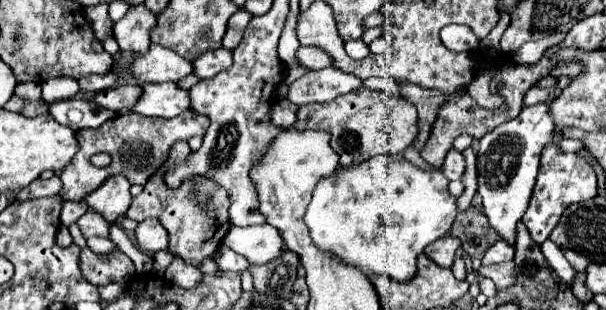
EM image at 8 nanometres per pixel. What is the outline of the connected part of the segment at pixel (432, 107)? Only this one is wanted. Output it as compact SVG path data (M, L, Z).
M402 83L400 85L400 95L404 99L408 99L418 109L422 129L420 129L420 135L416 135L416 143L412 143L412 147L416 147L420 151L424 147L424 143L428 141L430 127L436 119L438 109L446 101L446 97L436 89L422 89L420 85L412 85L412 83Z

